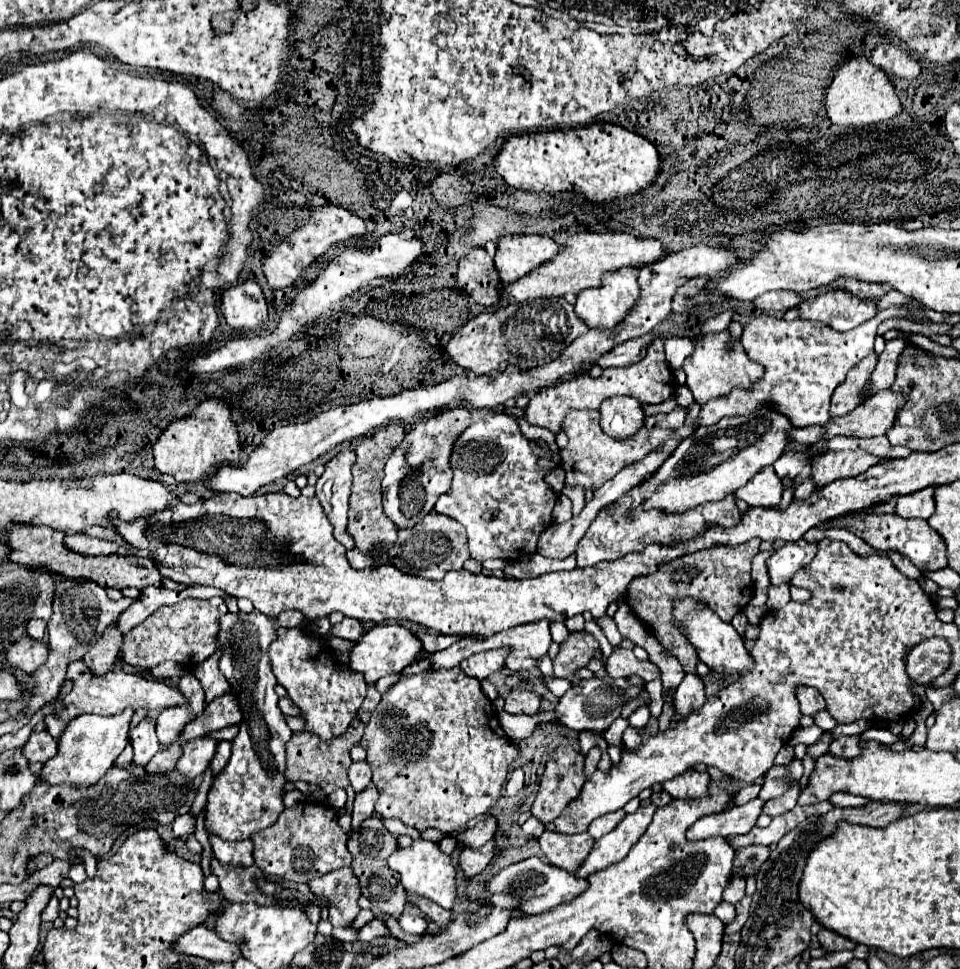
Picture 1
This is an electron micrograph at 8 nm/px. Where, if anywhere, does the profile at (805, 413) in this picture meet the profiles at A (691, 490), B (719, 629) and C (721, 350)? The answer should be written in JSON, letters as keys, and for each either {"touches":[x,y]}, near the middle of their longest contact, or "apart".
{"A":{"touches":[750,413]},"B":"apart","C":{"touches":[740,387]}}

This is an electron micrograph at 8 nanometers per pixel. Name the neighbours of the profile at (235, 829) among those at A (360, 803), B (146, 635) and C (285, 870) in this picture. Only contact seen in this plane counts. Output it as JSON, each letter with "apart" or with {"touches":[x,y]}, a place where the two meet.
{"A":"apart","B":{"touches":[219,629]},"C":{"touches":[269,826]}}

